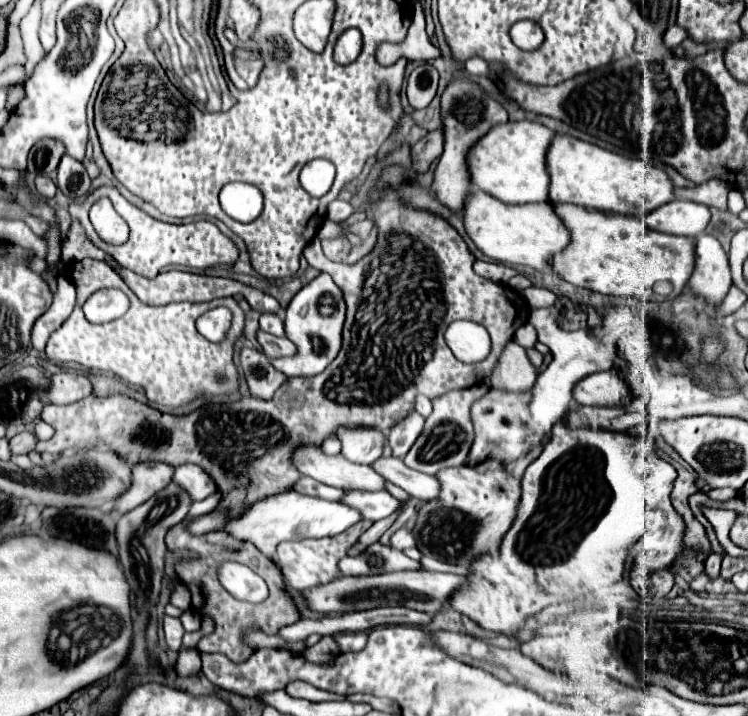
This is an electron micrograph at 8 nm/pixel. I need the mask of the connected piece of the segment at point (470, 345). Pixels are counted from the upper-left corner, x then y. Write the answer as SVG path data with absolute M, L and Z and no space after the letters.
M454 321L446 329L446 343L462 363L478 363L488 355L488 331L472 321Z

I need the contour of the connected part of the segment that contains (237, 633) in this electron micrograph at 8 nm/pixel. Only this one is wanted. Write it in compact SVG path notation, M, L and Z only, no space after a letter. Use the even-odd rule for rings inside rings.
M182 525L180 529L172 529L166 533L166 545L170 549L190 549L196 551L200 555L200 559L196 561L180 561L176 565L176 575L180 577L180 581L190 589L192 593L192 607L202 613L208 615L216 629L212 635L200 639L198 649L204 653L222 653L228 659L232 659L234 663L246 661L252 655L252 649L248 649L248 645L242 643L242 635L244 629L250 629L252 625L256 625L256 629L264 629L264 633L272 635L276 633L280 627L296 623L298 621L298 611L294 607L294 603L290 601L288 593L284 591L284 577L282 571L270 563L258 549L254 549L254 545L250 543L240 543L232 537L228 537L226 533L208 533L208 535L190 535ZM226 547L234 547L238 553L228 553ZM224 561L240 561L242 565L248 565L254 573L258 573L260 577L264 577L266 585L268 585L268 599L262 603L246 603L246 601L238 601L234 599L218 581L218 567Z

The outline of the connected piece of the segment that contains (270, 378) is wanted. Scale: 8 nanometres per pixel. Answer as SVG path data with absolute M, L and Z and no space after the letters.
M242 347L240 361L242 361L242 373L248 383L250 397L270 399L274 391L286 381L286 375L274 369L270 359L258 349Z

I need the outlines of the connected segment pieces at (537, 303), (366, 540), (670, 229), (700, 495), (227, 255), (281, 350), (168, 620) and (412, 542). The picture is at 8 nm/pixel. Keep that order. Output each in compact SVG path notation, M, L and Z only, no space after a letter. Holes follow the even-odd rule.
M530 287L520 291L520 295L526 299L528 307L552 307L556 303L556 295L548 289L540 289L540 287Z
M392 513L392 517L386 517L386 519L380 519L380 521L376 521L368 531L364 531L362 535L360 535L360 539L358 539L358 545L356 547L352 547L352 549L348 549L348 553L346 555L360 555L362 553L362 549L364 547L368 547L368 545L372 545L372 543L376 543L378 539L380 539L380 535L398 519L398 515L400 513Z
M676 199L648 213L648 217L644 217L644 223L660 233L696 237L704 233L710 219L711 213L707 206L694 201Z
M698 491L698 493L690 495L690 497L688 497L688 503L690 503L690 509L692 509L694 517L704 525L706 535L708 535L708 541L716 541L716 537L712 537L712 527L710 527L710 523L706 521L706 517L704 517L704 515L702 515L702 511L700 511L700 505L704 505L704 503L706 503L706 495L704 495L704 491Z
M100 187L94 193L90 193L82 205L70 205L70 215L72 215L72 219L80 221L80 225L86 231L86 237L96 247L100 247L102 251L112 255L122 267L126 267L126 269L130 269L134 273L142 273L146 279L158 275L160 269L168 267L168 265L184 265L184 267L206 269L206 267L212 267L212 265L226 265L226 263L236 259L236 247L232 245L230 239L224 239L222 233L218 237L194 237L194 223L188 223L188 225L168 225L168 223L161 220L152 219L148 213L144 213L138 207L134 207L132 203L128 203L114 187ZM100 197L108 197L112 201L116 213L120 217L124 217L124 221L128 223L128 227L130 227L130 239L124 245L104 243L96 235L96 231L94 231L90 219L88 219L90 207Z
M262 329L256 333L256 341L260 343L262 351L268 357L286 357L296 353L296 345L288 337L276 337L276 335L264 333Z
M164 616L162 620L163 631L166 633L166 644L171 652L178 652L182 645L182 635L184 635L184 627L182 627L179 618Z
M398 529L394 535L392 535L392 547L402 551L402 549L408 549L408 547L416 547L416 539L412 535L412 531L408 529Z

